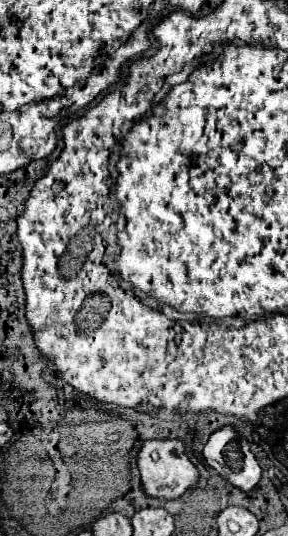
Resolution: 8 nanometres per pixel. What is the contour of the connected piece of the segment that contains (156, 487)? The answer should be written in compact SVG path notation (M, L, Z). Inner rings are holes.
M165 438L165 440L145 440L137 450L137 468L141 472L143 488L149 496L157 496L163 500L179 498L193 486L199 478L197 468L185 456L185 444L179 438Z

